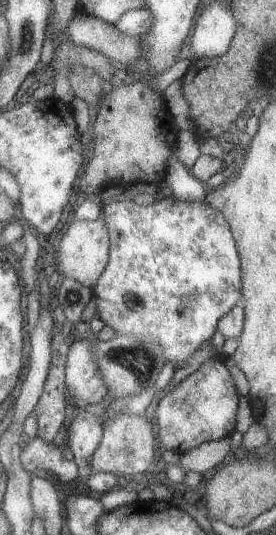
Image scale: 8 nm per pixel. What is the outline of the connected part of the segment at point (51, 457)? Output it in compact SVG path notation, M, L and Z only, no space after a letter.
M40 437L28 441L20 452L22 469L32 472L34 469L44 469L49 472L55 482L62 487L76 479L77 467L73 460L62 458L62 446L58 441L47 443Z

